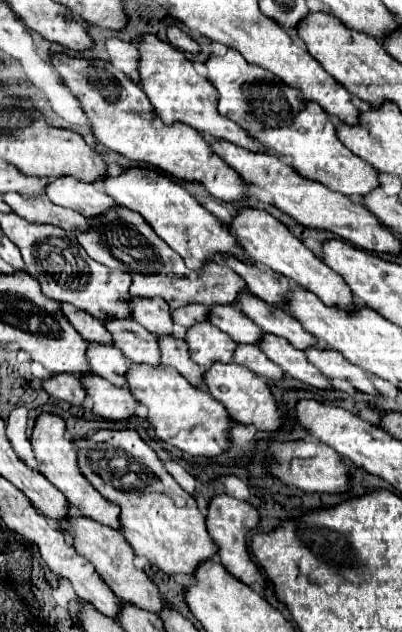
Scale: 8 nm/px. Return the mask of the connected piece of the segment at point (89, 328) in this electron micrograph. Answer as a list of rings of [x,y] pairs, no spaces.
[[[59,303],[63,307],[63,315],[67,315],[69,323],[83,335],[83,339],[93,341],[93,343],[109,343],[111,345],[111,333],[105,331],[103,323],[95,319],[93,315],[87,315],[85,311],[71,307],[69,303]]]

